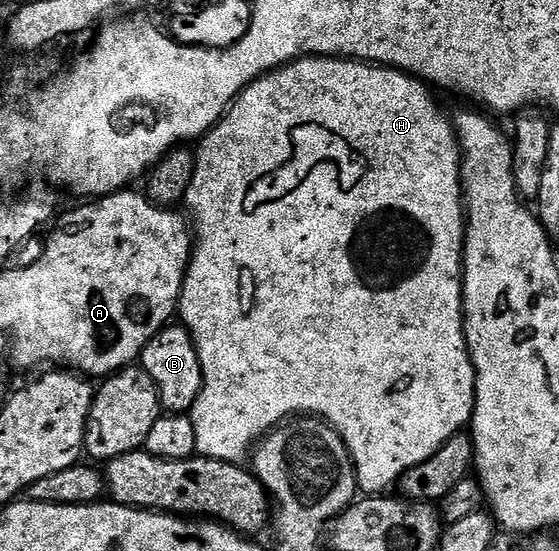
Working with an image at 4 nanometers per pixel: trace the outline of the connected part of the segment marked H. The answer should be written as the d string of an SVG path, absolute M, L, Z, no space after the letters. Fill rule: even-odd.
M313 56L301 58L269 72L267 76L255 80L250 87L237 96L231 108L224 113L216 127L208 131L208 135L199 141L195 149L196 165L194 178L190 178L190 190L184 196L183 203L192 211L190 228L194 233L192 260L188 263L184 285L180 291L178 320L187 328L192 336L194 346L198 350L198 358L202 366L202 390L191 410L194 422L194 438L196 450L201 456L219 458L231 464L240 464L249 459L254 445L268 435L273 428L285 423L293 414L307 414L309 417L323 418L332 425L332 429L346 442L348 453L356 467L356 482L359 491L364 494L384 494L388 487L395 485L400 477L407 474L414 466L426 462L449 440L450 437L463 433L471 425L472 411L476 405L476 371L472 365L472 356L468 353L468 343L464 337L464 230L466 227L466 209L464 207L464 189L462 187L462 153L460 142L456 139L453 121L440 113L438 105L421 81L406 72L398 72L394 68L386 68L374 64L366 64L359 60L333 58L331 56Z

